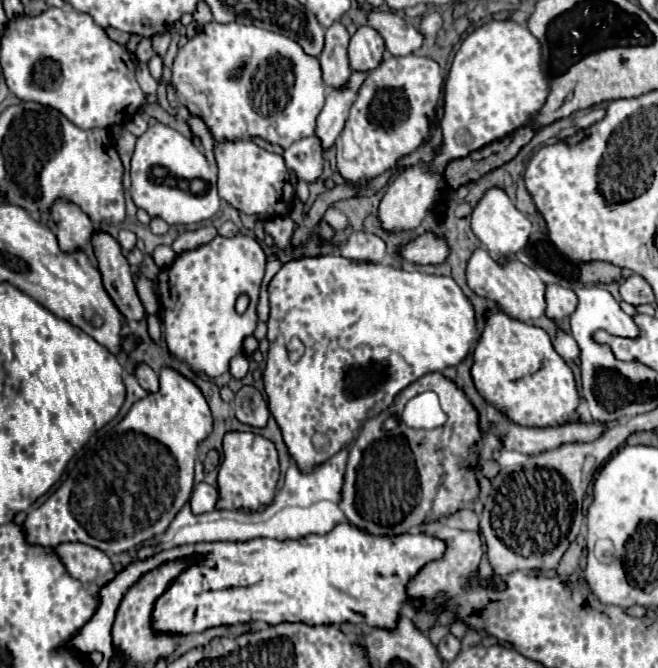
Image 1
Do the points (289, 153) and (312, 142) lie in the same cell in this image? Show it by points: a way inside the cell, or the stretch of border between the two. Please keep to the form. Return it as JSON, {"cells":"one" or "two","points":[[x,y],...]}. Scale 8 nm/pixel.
{"cells":"one","points":[[300,146]]}

